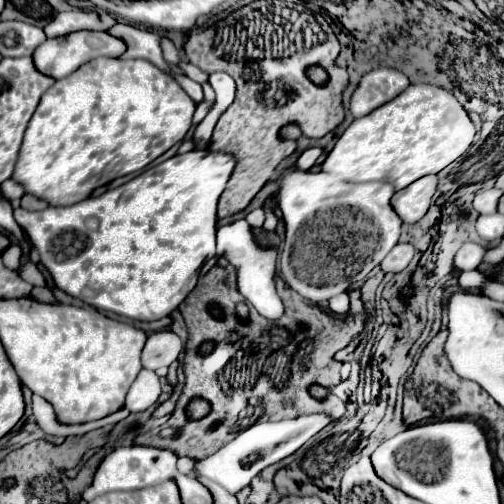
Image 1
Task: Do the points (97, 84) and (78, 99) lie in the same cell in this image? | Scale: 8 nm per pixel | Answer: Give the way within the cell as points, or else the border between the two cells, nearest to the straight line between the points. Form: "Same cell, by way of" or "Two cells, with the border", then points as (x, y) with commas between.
Same cell, by way of (89, 95)

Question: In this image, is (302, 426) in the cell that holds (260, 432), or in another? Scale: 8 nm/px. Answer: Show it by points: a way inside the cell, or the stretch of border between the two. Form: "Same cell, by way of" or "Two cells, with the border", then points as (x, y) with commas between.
Same cell, by way of (281, 432)

